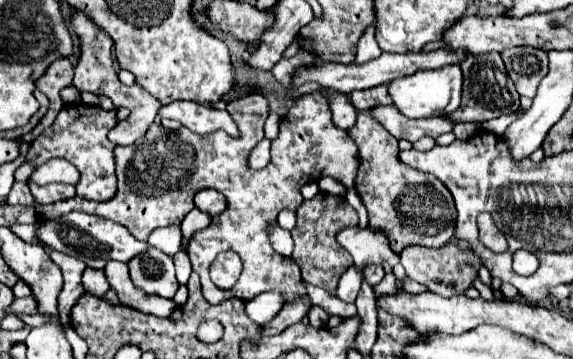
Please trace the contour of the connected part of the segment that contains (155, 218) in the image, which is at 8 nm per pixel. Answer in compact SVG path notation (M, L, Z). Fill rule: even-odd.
M308 93L302 95L282 119L280 135L272 141L270 163L264 169L252 169L248 165L248 155L264 139L264 121L268 113L266 99L262 95L246 95L230 101L226 109L238 125L238 137L230 137L226 131L198 135L186 127L180 127L178 131L166 131L154 123L136 143L114 149L118 177L118 191L114 199L96 203L82 197L72 197L70 201L38 205L36 215L40 219L58 219L70 211L84 211L88 215L98 215L102 219L120 223L136 239L146 241L148 233L158 227L168 227L174 223L180 225L184 215L192 209L194 195L200 189L212 187L226 197L228 207L224 213L212 217L206 229L196 231L188 247L188 257L192 261L192 269L200 275L206 301L214 305L232 297L250 301L266 289L282 289L286 301L306 295L306 289L300 283L300 269L296 261L288 261L288 257L280 257L272 249L270 225L276 223L276 217L282 209L298 211L302 205L302 185L308 181L318 181L322 173L326 173L326 167L330 177L340 181L346 189L352 189L358 169L356 145L346 131L332 123L328 99L322 93ZM228 249L238 251L244 271L232 289L222 291L210 281L208 269L216 255Z

